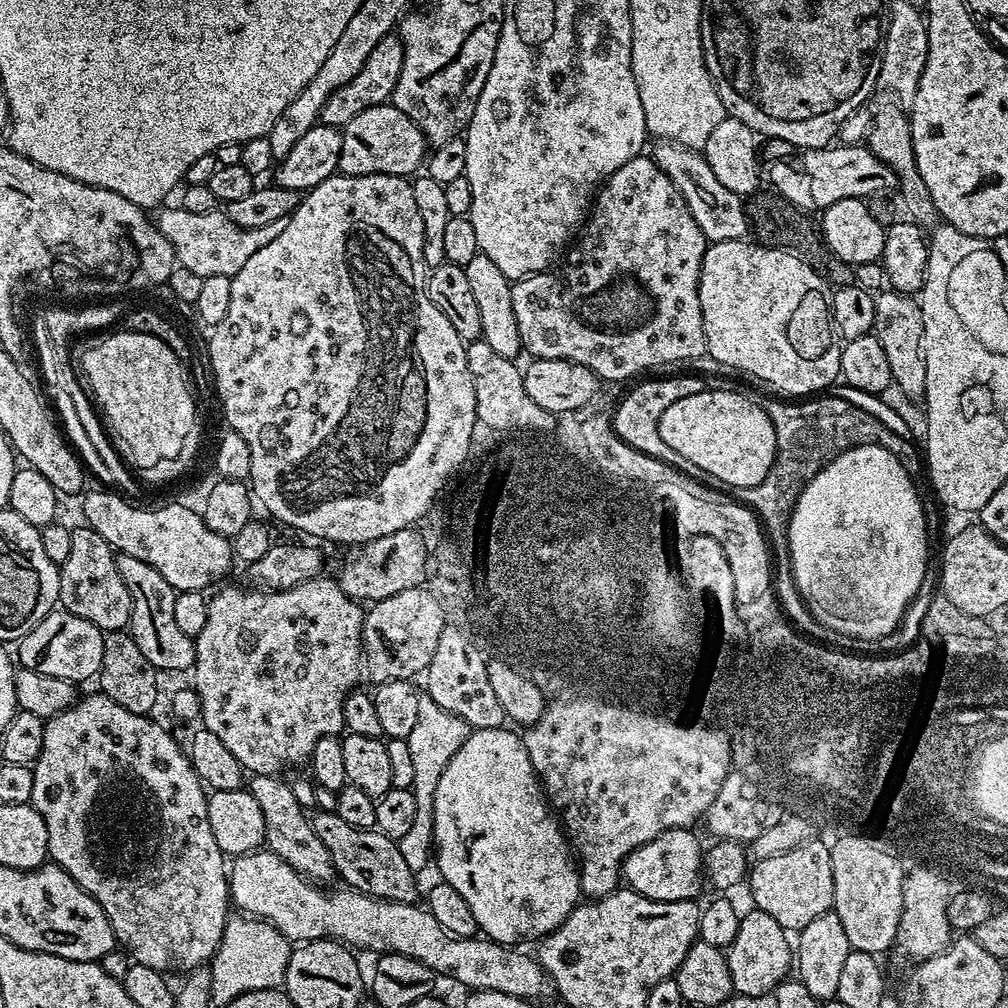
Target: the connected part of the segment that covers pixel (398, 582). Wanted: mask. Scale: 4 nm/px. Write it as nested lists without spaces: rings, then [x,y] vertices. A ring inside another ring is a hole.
[[[403,528],[386,538],[361,544],[353,551],[356,553],[340,568],[340,576],[338,575],[340,589],[351,600],[375,602],[390,598],[407,588],[415,588],[420,584],[422,556],[429,549],[429,545],[412,528]]]

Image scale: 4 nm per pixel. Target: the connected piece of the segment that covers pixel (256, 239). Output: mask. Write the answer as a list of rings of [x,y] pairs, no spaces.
[[[165,207],[160,217],[155,217],[154,223],[160,229],[160,233],[170,242],[170,246],[176,255],[176,263],[182,269],[193,272],[196,278],[206,276],[230,276],[238,274],[242,266],[246,266],[250,254],[258,254],[266,242],[274,242],[282,230],[286,230],[286,219],[278,222],[270,222],[270,226],[262,226],[262,230],[246,230],[234,226],[230,218],[226,218],[223,210],[194,214],[182,208]]]

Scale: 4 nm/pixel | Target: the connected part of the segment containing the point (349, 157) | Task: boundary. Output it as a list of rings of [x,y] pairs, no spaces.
[[[391,102],[370,106],[370,110],[362,110],[362,114],[354,114],[354,118],[350,118],[350,122],[343,125],[342,131],[344,137],[342,138],[339,175],[386,174],[408,178],[419,173],[425,163],[426,141],[422,130]]]

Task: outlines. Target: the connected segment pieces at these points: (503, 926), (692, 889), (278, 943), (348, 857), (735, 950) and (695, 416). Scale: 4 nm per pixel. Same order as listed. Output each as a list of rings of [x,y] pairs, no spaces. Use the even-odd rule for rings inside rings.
[[[508,726],[498,728],[477,728],[472,731],[458,746],[458,754],[450,758],[450,763],[446,770],[442,770],[442,778],[438,778],[438,790],[434,790],[434,868],[440,871],[439,879],[445,884],[454,886],[462,898],[466,898],[470,910],[474,910],[477,929],[487,939],[495,940],[496,943],[505,946],[519,945],[519,940],[539,941],[541,938],[549,936],[566,918],[576,909],[576,905],[581,903],[582,893],[580,890],[580,869],[574,859],[573,849],[570,841],[562,827],[561,821],[554,815],[550,807],[546,793],[541,785],[540,777],[536,775],[534,766],[530,762],[530,754],[524,745],[524,737],[519,731]]]
[[[671,828],[662,834],[658,834],[658,838],[647,840],[642,846],[638,846],[624,859],[622,865],[623,883],[632,891],[658,902],[696,900],[699,897],[700,880],[702,884],[705,849],[700,848],[700,840],[694,833],[695,831],[692,828]]]
[[[247,914],[229,915],[216,955],[210,961],[212,1003],[226,1006],[247,992],[280,988],[293,945],[275,926]]]
[[[317,811],[315,815],[311,817],[314,834],[322,838],[322,846],[326,846],[330,854],[333,869],[348,883],[345,885],[349,889],[364,892],[377,900],[392,900],[395,904],[410,904],[417,899],[417,877],[410,866],[406,866],[397,841],[370,828],[350,826],[350,822],[342,822],[335,812]]]
[[[759,910],[751,911],[748,913],[745,911],[741,915],[738,934],[734,934],[734,942],[726,950],[732,991],[739,995],[769,995],[775,993],[776,985],[789,975],[788,967],[791,969],[794,964],[794,948],[791,943],[788,945],[789,933],[782,926],[778,926],[778,922],[774,922],[774,918],[770,918],[770,914]]]
[[[708,388],[705,392],[703,389],[690,394],[690,398],[678,398],[678,402],[674,402],[674,406],[670,406],[666,414],[662,414],[658,422],[658,434],[671,455],[673,452],[674,455],[689,460],[698,471],[729,484],[733,490],[758,486],[758,482],[766,478],[776,453],[774,426],[763,403],[755,404],[750,397],[743,396],[740,392],[731,392],[728,388]]]

